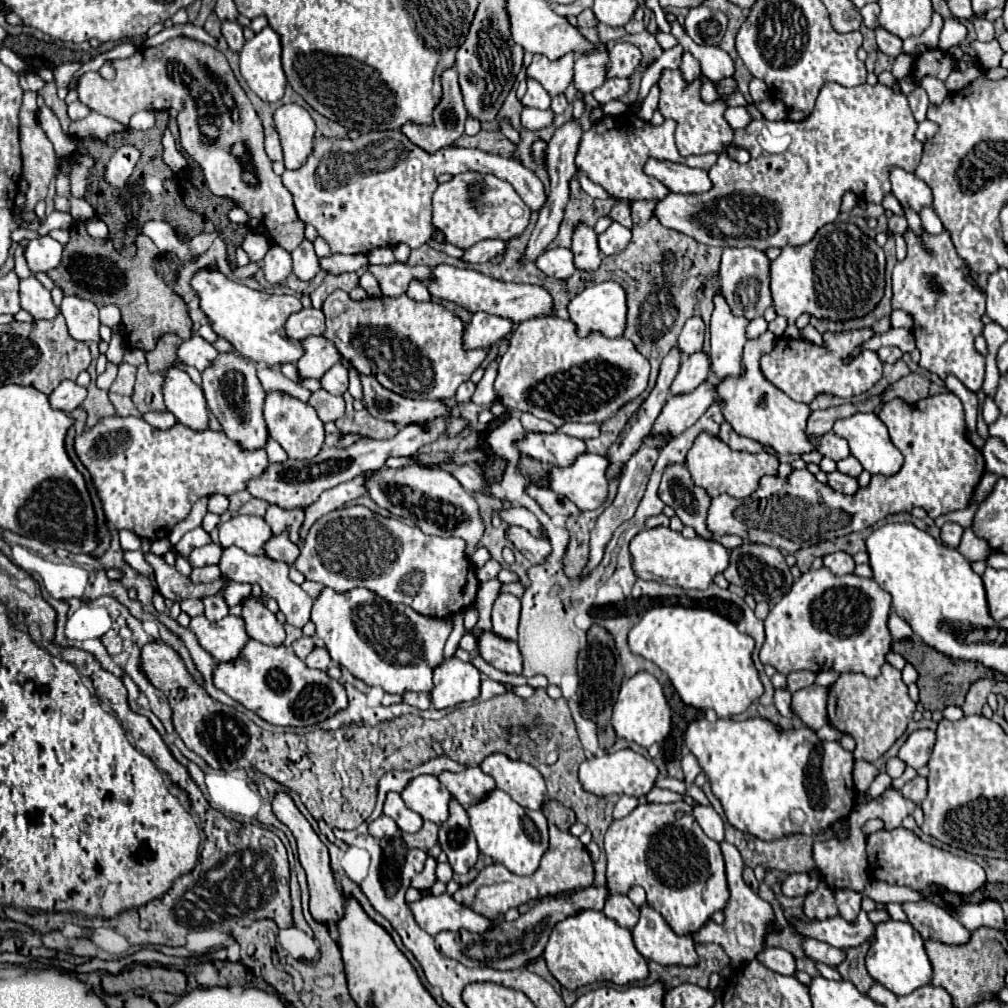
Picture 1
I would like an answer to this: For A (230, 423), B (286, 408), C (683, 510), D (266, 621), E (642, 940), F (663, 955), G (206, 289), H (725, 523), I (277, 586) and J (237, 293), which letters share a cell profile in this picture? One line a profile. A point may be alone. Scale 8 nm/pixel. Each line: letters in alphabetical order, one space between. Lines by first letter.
A
B
C
D
E F
G J
H
I

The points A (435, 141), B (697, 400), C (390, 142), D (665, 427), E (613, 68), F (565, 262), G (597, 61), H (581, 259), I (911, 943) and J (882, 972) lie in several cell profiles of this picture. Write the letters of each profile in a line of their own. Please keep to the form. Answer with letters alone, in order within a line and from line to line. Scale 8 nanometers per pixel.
A
B D
C
E
F
G
H
I J

